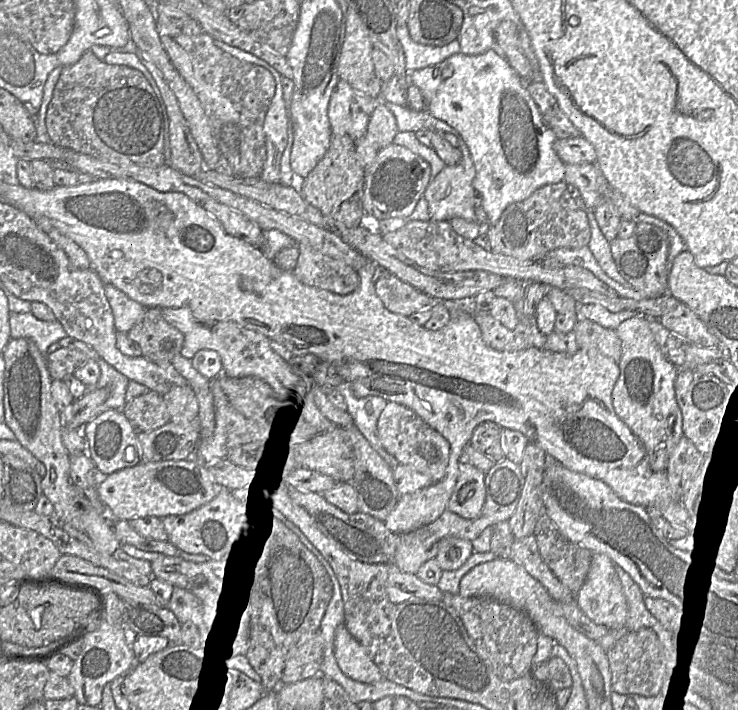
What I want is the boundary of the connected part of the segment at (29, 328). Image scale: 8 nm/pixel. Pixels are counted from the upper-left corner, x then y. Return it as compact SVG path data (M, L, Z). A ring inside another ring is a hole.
M10 313L11 339L25 338L32 341L40 352L47 354L48 348L55 342L67 337L61 323L55 321L42 321L32 313Z

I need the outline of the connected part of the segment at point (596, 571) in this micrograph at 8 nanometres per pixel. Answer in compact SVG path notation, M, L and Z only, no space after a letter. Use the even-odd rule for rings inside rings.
M593 553L590 569L575 599L581 610L596 624L616 630L626 623L626 597L616 574L615 563L605 554Z

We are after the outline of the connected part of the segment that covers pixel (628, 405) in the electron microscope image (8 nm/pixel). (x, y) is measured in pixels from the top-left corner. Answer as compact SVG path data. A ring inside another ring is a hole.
M635 316L627 319L618 326L616 333L621 340L622 352L618 363L620 375L612 391L613 407L644 445L651 469L655 472L666 471L671 452L684 436L682 413L675 394L678 369L664 356L650 328L648 317Z

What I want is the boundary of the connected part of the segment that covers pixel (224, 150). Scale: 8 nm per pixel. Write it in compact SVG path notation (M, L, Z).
M156 22L156 27L172 65L197 95L215 144L233 174L241 178L260 176L267 152L263 124L275 94L272 75L263 67L242 62L220 50L207 33L189 37L171 24Z

